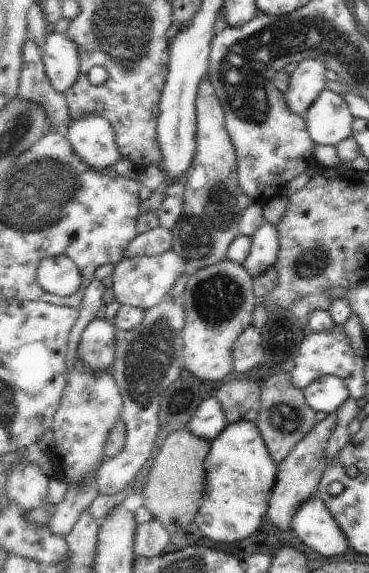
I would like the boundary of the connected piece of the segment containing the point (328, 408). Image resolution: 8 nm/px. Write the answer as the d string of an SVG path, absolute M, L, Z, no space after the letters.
M335 374L314 381L304 392L311 407L327 414L339 411L352 396L347 380Z

